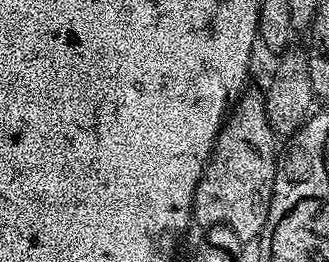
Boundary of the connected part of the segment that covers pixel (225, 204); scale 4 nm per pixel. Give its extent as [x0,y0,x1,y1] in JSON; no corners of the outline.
[191,90,277,241]

